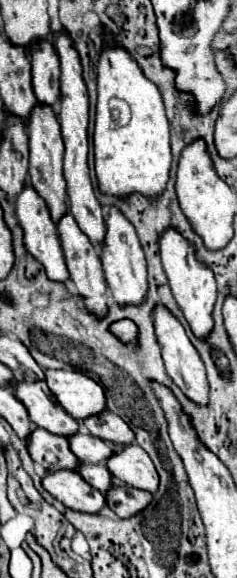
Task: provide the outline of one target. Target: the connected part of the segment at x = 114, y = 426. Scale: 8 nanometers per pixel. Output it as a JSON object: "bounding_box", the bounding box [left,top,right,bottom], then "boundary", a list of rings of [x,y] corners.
{"bounding_box":[84,411,134,445],"boundary":[[[102,411],[98,415],[86,417],[84,425],[88,427],[88,431],[96,437],[100,437],[102,441],[110,443],[110,445],[128,445],[134,441],[134,433],[132,429],[114,413],[110,411]]]}

